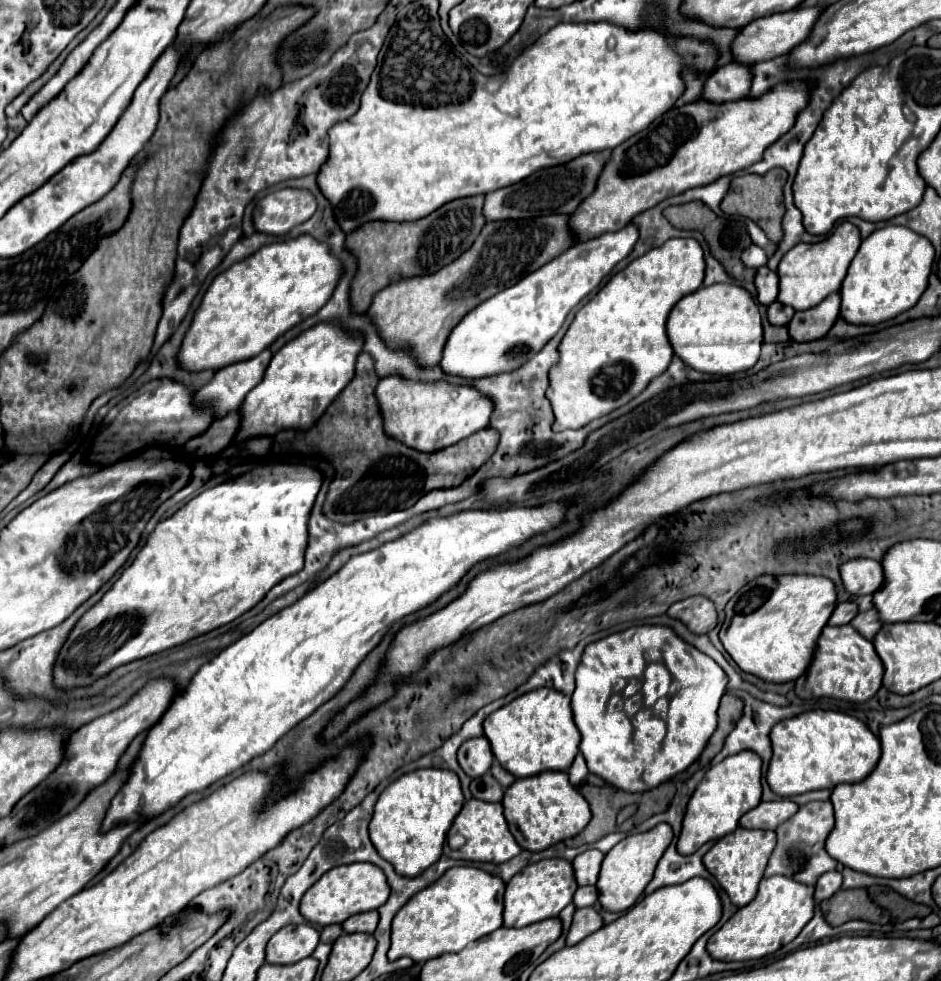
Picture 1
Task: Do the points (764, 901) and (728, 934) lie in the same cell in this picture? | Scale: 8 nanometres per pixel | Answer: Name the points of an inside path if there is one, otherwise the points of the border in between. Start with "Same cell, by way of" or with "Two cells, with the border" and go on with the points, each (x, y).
Same cell, by way of (747, 918)

